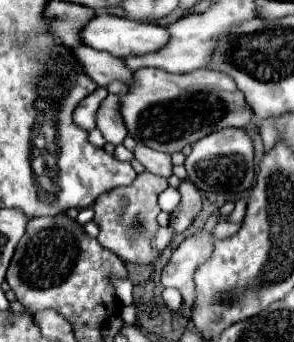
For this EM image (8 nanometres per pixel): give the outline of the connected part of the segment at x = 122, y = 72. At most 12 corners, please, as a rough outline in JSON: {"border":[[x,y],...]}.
{"border":[[75,46],[71,52],[83,72],[105,86],[131,80],[121,58]]}

